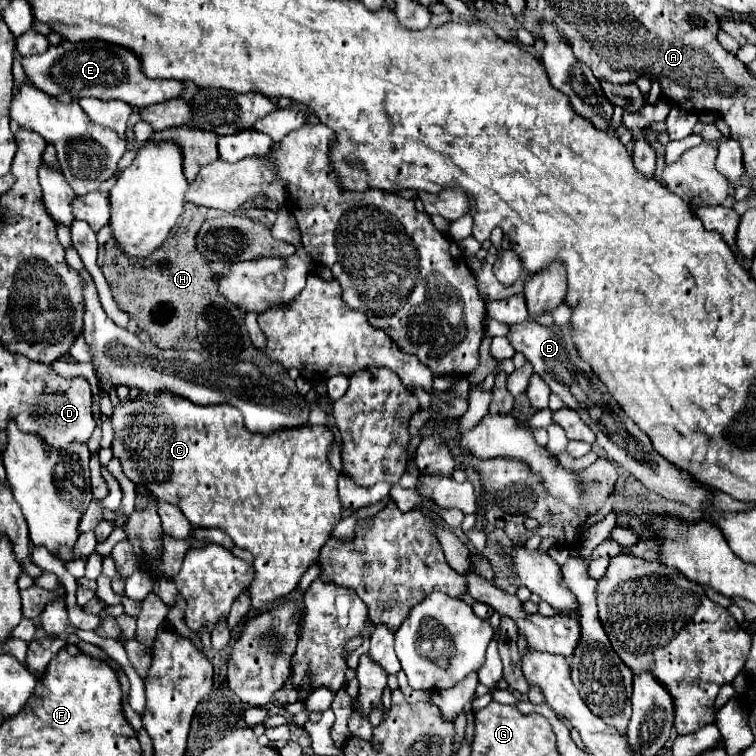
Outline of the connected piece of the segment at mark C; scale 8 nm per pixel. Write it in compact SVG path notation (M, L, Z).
M142 394L140 400L116 406L112 426L114 456L120 458L124 474L132 482L144 484L158 500L178 506L192 528L220 528L238 548L252 552L256 578L250 586L250 600L256 610L266 610L274 600L296 588L300 576L318 562L320 548L332 538L334 526L342 520L336 488L338 472L328 460L334 444L328 426L304 426L268 436L252 434L234 406L198 406L174 394Z

